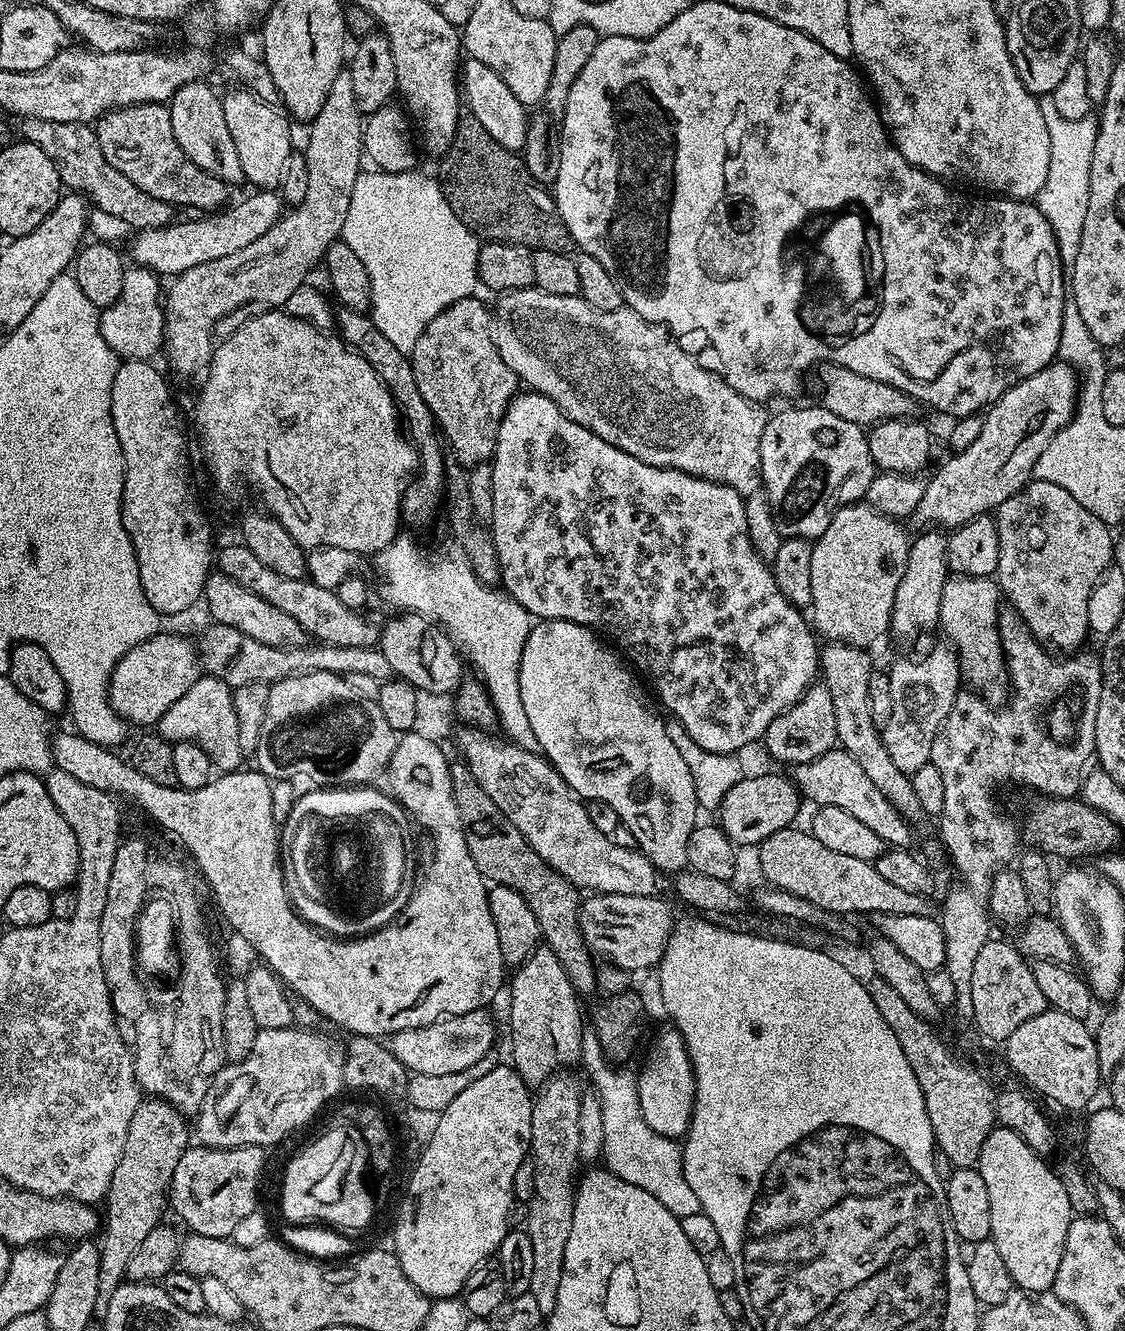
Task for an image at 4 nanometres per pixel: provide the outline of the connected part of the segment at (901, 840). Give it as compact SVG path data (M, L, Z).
M833 750L822 754L816 760L795 765L790 776L805 801L813 800L813 805L816 806L838 806L838 810L846 810L846 814L870 826L870 830L874 830L874 834L878 834L885 845L893 848L908 848L911 845L912 832L908 829L911 828L909 821L905 820L887 801L881 790L870 782L869 776L848 752Z

